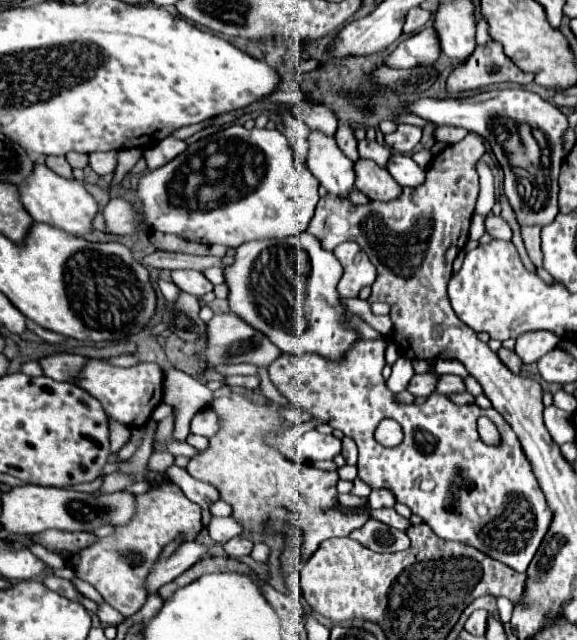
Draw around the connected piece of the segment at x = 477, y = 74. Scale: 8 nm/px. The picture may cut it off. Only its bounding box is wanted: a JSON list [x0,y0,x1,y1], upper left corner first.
[446,42,534,94]

